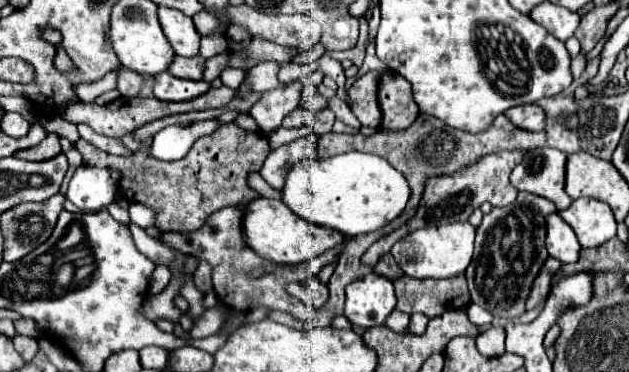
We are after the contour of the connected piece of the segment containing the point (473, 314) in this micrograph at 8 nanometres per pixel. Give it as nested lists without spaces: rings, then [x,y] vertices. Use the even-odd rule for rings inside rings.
[[[471,304],[471,306],[467,308],[467,316],[469,316],[469,320],[471,320],[475,326],[491,324],[491,320],[493,320],[493,316],[491,316],[485,308],[479,308],[477,304]]]

